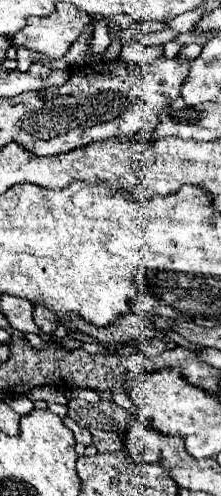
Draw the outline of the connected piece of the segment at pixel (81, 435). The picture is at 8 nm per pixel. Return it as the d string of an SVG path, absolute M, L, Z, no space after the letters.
M64 418L64 424L74 432L74 440L76 440L76 442L80 442L80 444L84 444L84 446L90 446L90 444L92 444L92 434L90 434L88 430L80 428L72 418Z

